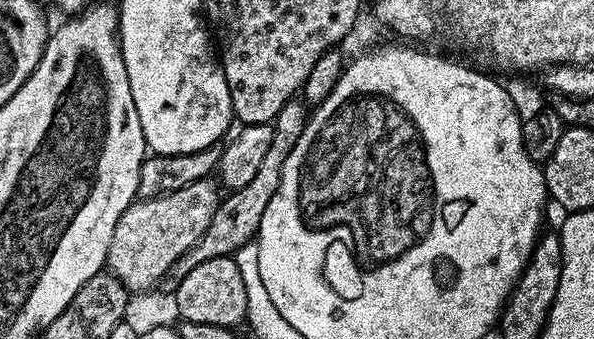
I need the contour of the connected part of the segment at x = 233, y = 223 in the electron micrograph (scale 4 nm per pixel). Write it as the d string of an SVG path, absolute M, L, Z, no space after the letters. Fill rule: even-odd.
M301 97L289 98L284 108L280 108L280 112L274 117L272 123L274 128L272 144L268 147L268 152L260 164L260 172L256 172L256 177L249 184L244 184L244 188L227 193L219 201L218 211L205 230L204 236L173 265L170 273L171 279L174 278L173 281L181 281L184 275L187 275L192 268L196 268L198 264L202 264L204 260L231 257L240 247L255 239L260 222L263 220L264 208L268 208L272 196L276 196L276 188L280 188L284 160L288 160L296 140L300 140L300 132L304 132L307 117L308 107Z

